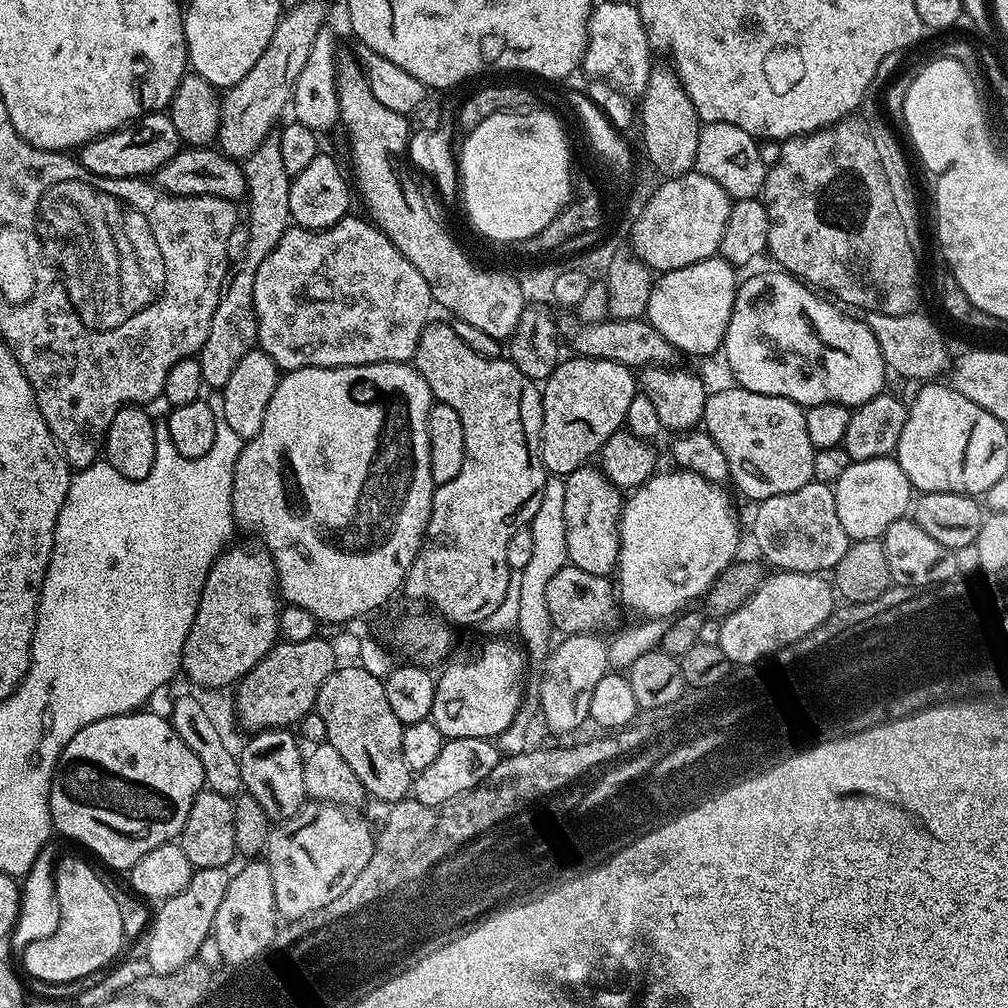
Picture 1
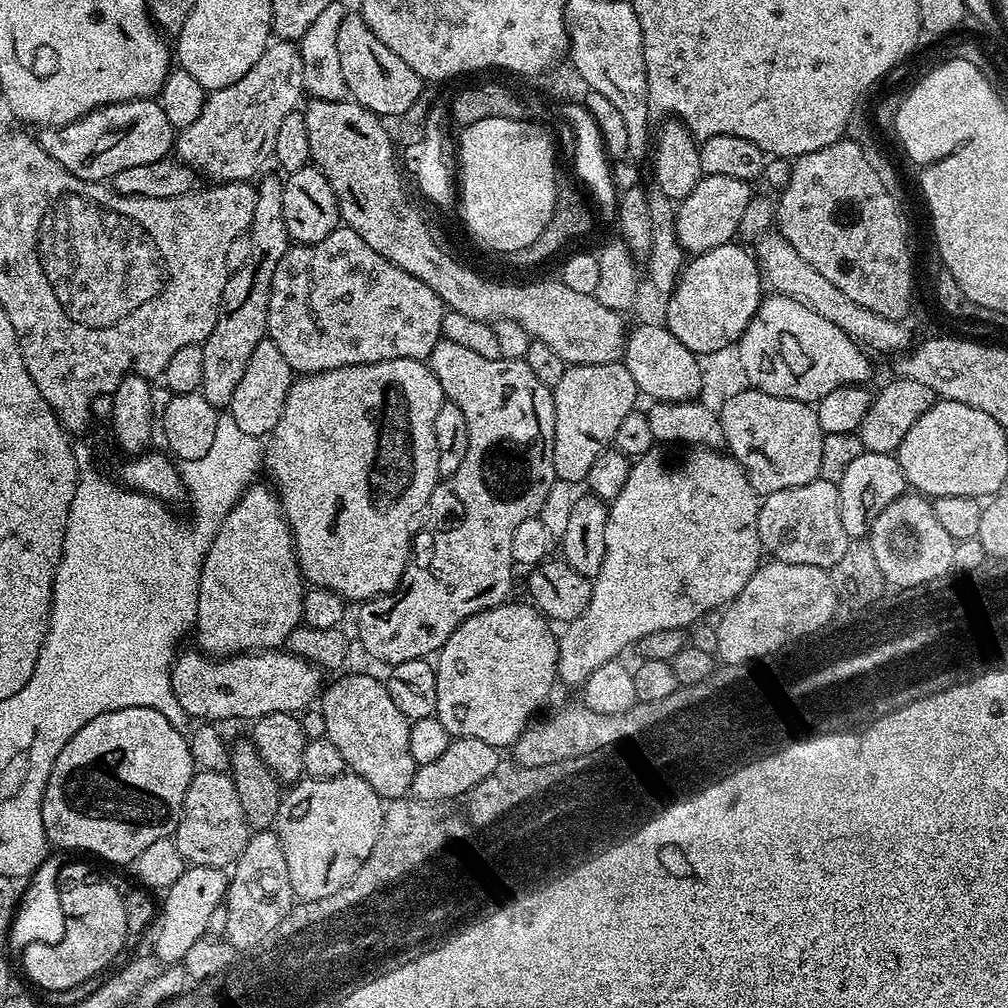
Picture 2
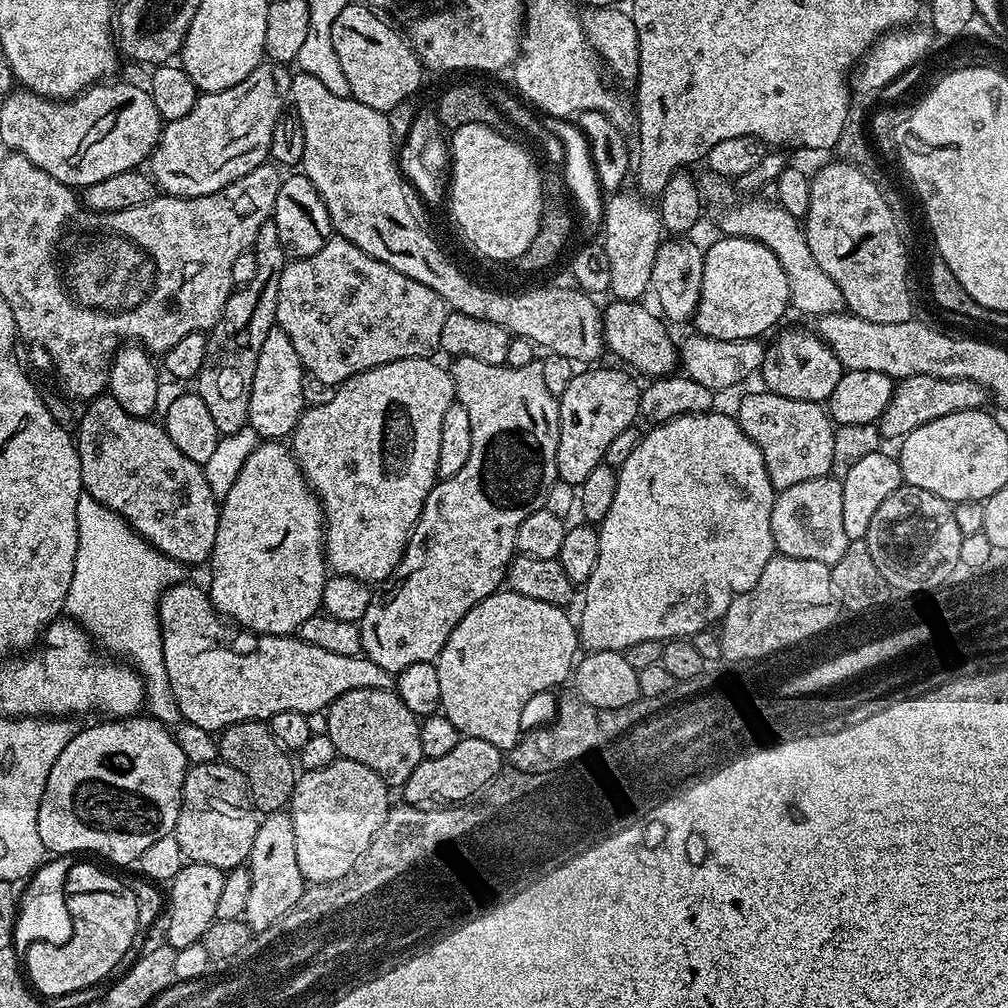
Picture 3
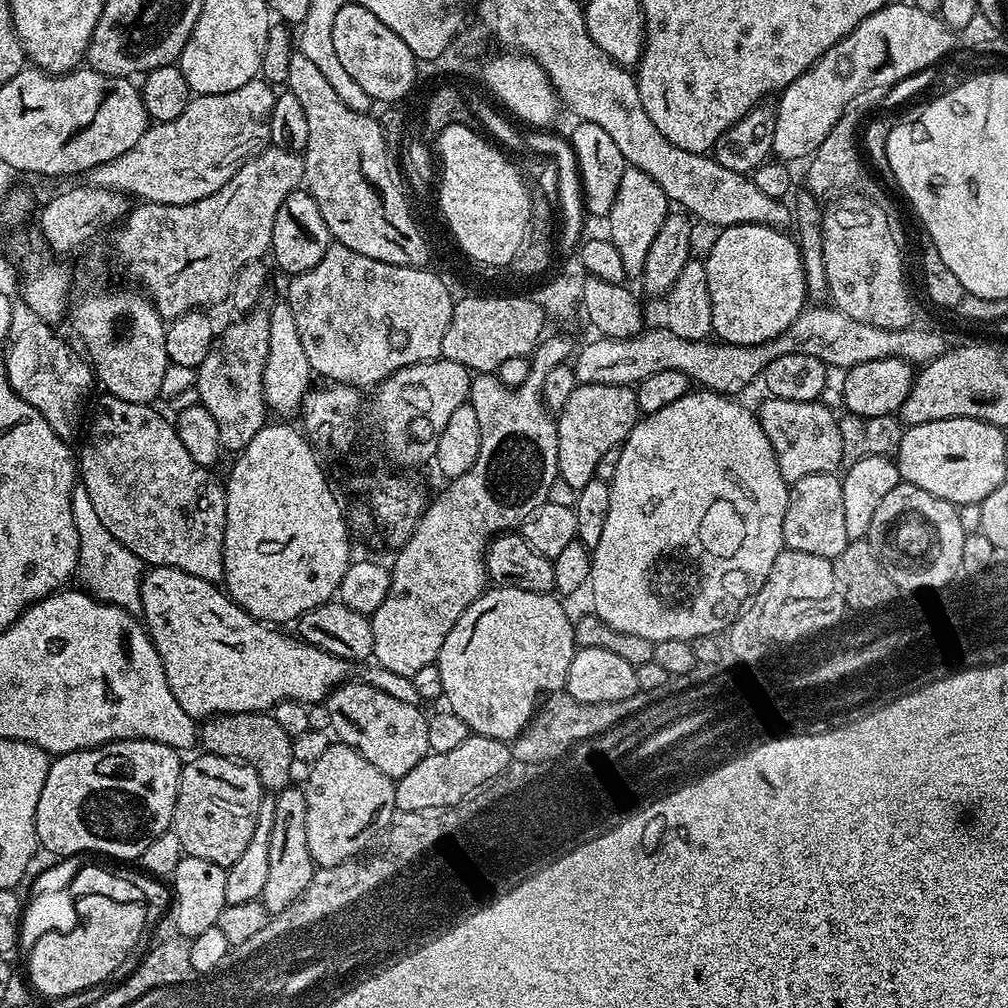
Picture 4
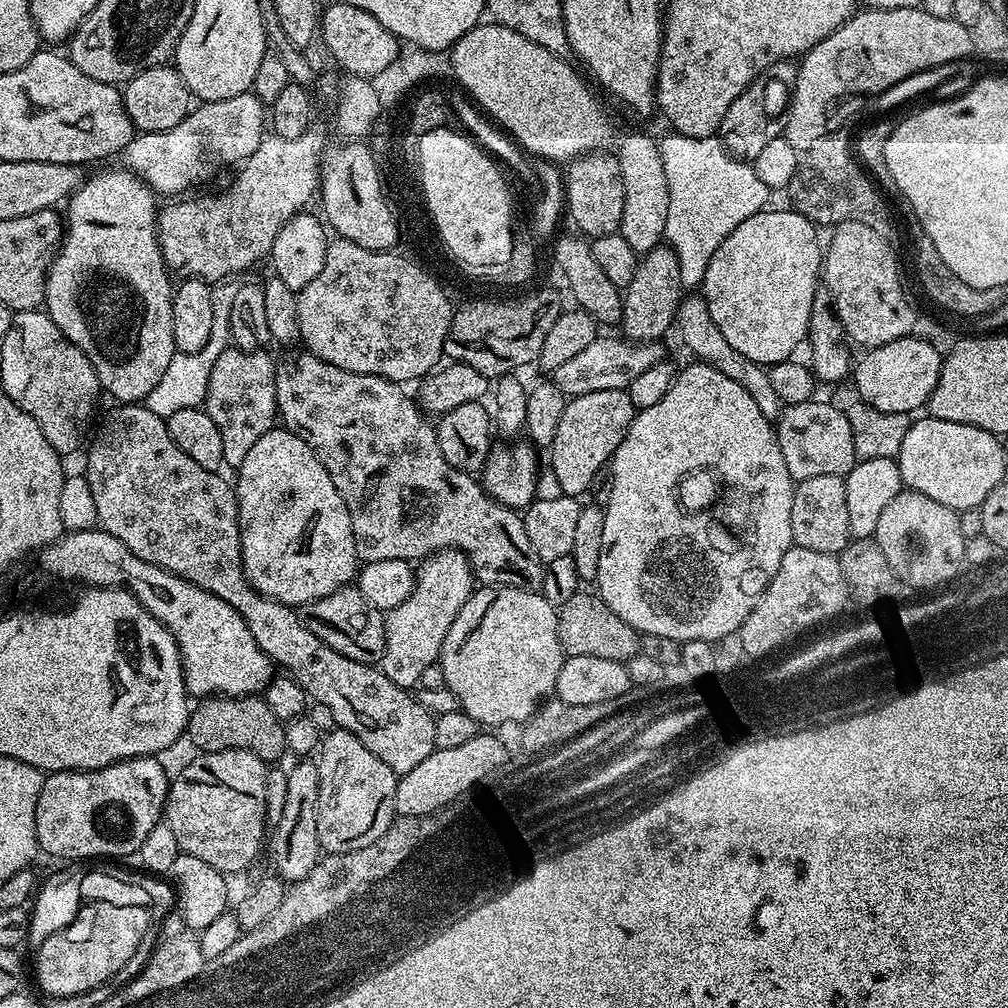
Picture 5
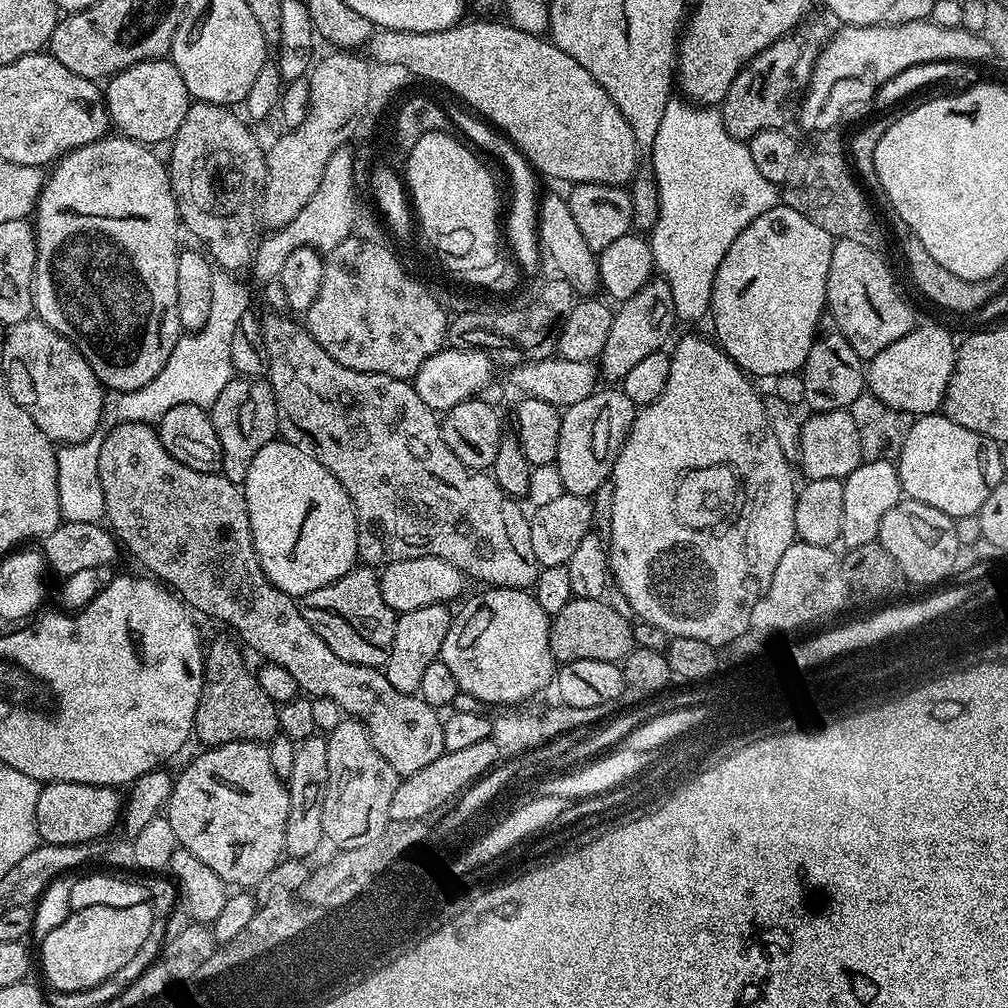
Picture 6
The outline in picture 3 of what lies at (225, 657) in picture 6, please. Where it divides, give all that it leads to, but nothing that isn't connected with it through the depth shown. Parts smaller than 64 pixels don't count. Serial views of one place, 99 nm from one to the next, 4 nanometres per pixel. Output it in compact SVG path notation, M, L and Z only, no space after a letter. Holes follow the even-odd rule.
M247 720L232 724L218 736L218 756L223 763L234 766L246 778L253 805L261 813L279 812L289 807L298 779L298 768L289 753L263 720Z

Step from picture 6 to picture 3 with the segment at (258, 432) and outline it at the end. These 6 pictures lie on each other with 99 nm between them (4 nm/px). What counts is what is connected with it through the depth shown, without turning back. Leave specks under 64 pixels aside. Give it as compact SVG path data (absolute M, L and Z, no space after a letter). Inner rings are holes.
M269 222L258 230L258 238L254 245L258 258L258 271L254 278L246 285L237 287L230 294L226 306L222 310L222 318L207 333L208 345L206 346L206 359L202 362L202 370L194 381L194 390L206 402L210 415L214 418L214 426L222 434L236 432L248 423L248 398L250 386L254 378L254 366L258 366L258 350L262 350L262 342L266 342L266 334L276 327L276 307L278 306L278 278L282 278L282 270L286 263L286 253L282 242L278 238L275 224Z

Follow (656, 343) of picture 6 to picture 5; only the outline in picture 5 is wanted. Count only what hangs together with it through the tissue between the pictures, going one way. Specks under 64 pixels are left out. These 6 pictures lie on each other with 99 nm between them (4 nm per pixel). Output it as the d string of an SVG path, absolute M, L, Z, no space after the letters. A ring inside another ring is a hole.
M659 244L639 257L634 278L623 289L623 335L633 342L656 342L668 328L673 327L676 312L684 296L678 256L667 244Z

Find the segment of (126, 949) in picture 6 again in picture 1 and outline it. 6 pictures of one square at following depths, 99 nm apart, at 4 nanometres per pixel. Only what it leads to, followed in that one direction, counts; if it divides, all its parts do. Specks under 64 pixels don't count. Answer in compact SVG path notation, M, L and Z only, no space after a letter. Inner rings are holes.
M61 855L58 867L60 868L60 893L57 894L57 898L58 907L61 910L58 928L49 937L30 942L22 953L24 968L29 972L28 976L31 979L45 980L50 984L73 982L74 979L82 979L94 971L107 969L121 955L120 947L126 944L121 911L115 901L116 892L108 889L107 882L86 861L79 860L76 856Z

